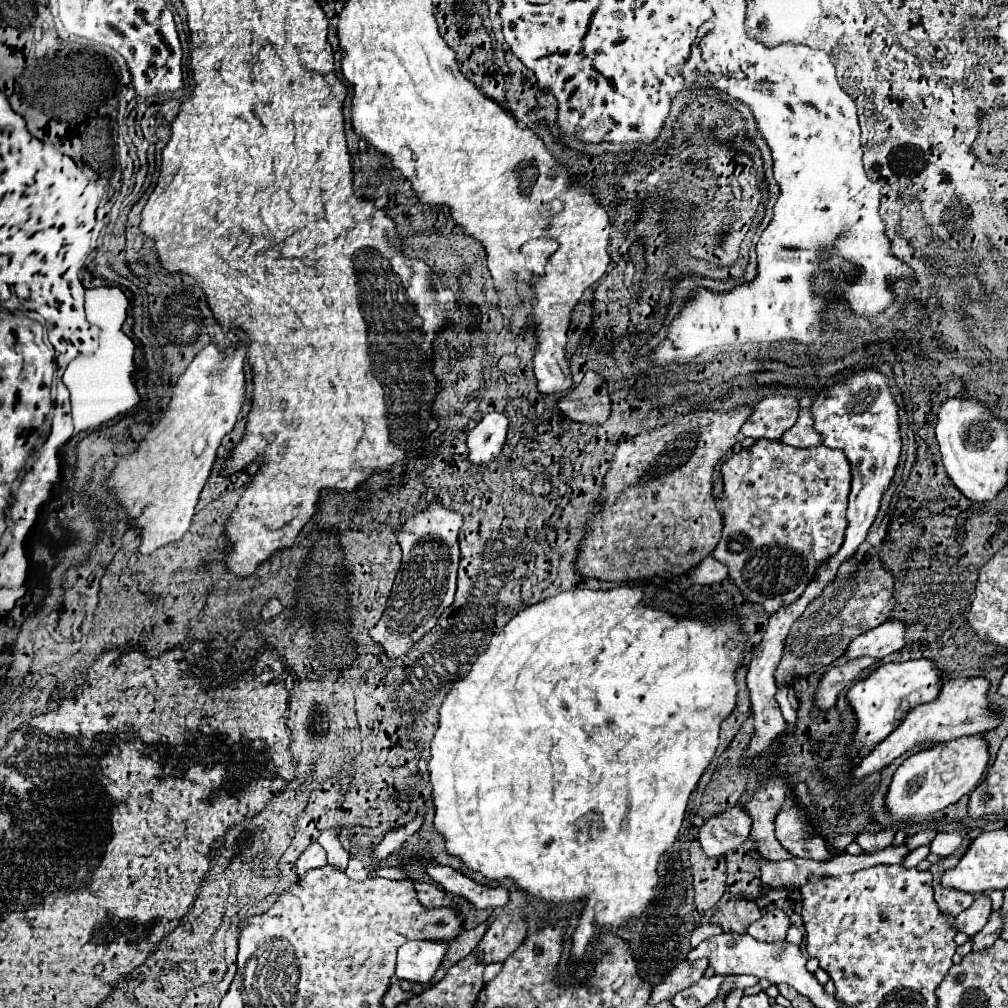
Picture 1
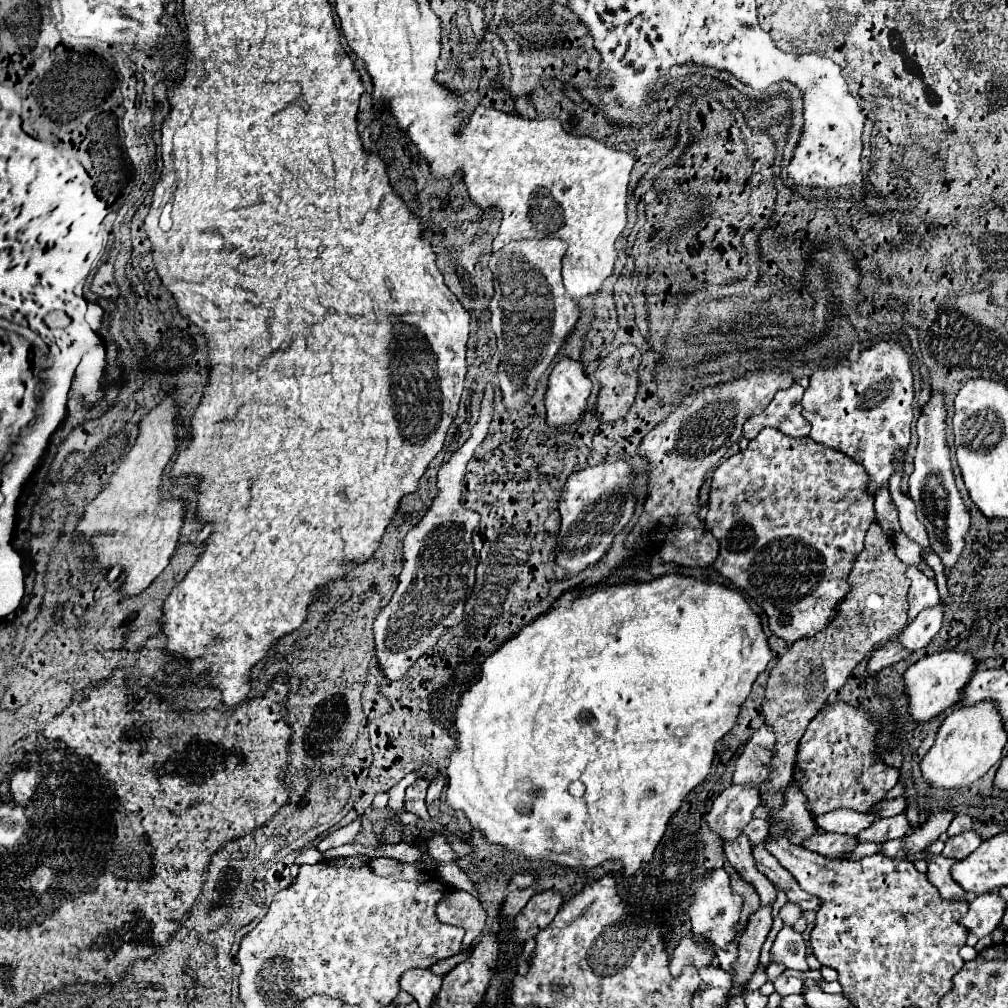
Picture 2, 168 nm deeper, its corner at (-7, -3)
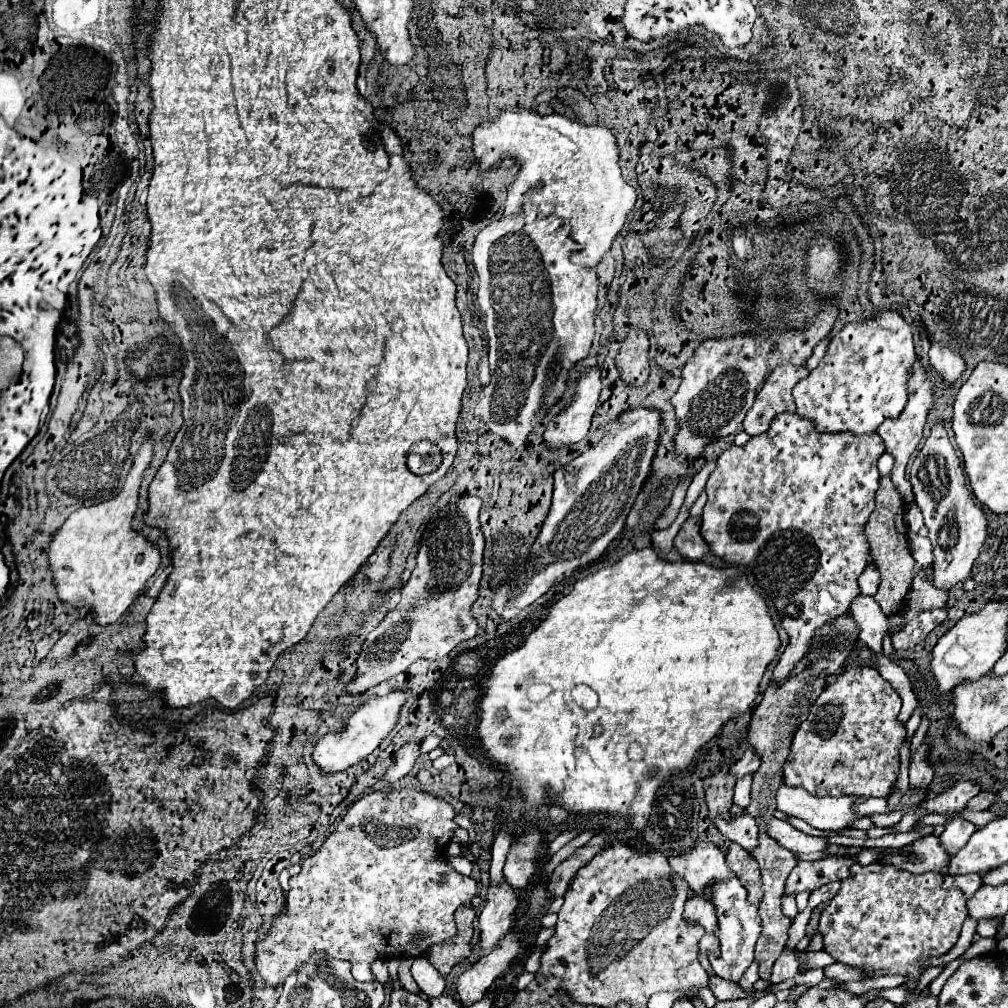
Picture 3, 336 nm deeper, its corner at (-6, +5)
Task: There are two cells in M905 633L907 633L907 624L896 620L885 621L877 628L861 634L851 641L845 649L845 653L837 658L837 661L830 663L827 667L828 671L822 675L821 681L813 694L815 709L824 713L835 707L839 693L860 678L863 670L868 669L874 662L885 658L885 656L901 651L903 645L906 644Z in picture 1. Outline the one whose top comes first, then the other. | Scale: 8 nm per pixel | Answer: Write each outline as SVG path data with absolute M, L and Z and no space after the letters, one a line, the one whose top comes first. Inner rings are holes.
M885 621L883 624L861 634L848 644L845 653L827 667L830 669L857 658L874 658L879 661L893 652L901 651L905 643L907 624L899 621Z
M857 658L828 669L813 694L815 709L824 713L835 707L839 693L860 678L861 672L874 662L874 658Z

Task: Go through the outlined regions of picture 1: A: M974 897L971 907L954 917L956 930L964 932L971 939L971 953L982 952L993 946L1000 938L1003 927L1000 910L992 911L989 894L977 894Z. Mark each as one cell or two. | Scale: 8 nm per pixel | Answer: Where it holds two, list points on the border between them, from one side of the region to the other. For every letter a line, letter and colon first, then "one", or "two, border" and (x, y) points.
A: two, border (992, 911), (984, 925), (970, 938)

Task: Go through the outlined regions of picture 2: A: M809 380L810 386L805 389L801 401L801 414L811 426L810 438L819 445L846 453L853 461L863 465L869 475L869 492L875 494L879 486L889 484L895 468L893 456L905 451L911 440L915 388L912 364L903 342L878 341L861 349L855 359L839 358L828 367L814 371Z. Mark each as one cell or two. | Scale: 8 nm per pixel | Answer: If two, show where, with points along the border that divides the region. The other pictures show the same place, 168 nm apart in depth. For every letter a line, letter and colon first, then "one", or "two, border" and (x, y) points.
A: one

